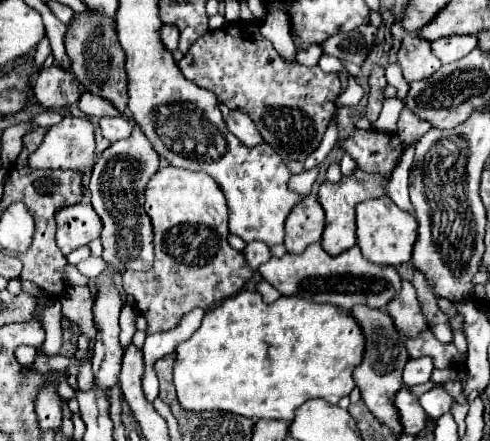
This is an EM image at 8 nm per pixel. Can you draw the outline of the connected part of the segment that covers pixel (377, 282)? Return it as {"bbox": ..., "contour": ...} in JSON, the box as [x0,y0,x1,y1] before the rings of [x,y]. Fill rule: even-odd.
{"bbox":[259,243,403,311],"contour":[[[315,243],[299,255],[285,253],[281,259],[271,257],[259,267],[259,273],[263,279],[275,285],[281,295],[299,295],[315,303],[331,303],[343,311],[349,311],[355,305],[371,305],[371,309],[383,309],[391,299],[399,295],[399,289],[403,287],[401,275],[395,267],[379,267],[369,263],[363,257],[359,245],[353,245],[345,253],[331,257],[319,243]]]}

